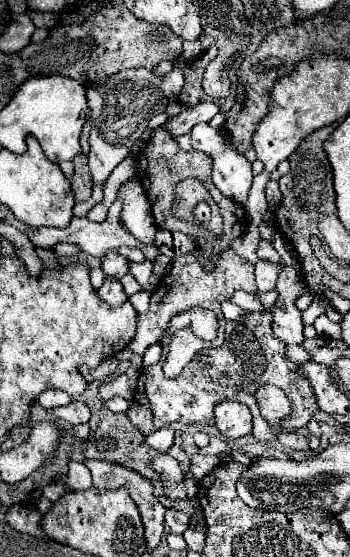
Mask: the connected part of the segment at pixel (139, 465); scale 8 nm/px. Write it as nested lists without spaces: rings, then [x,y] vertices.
[[[92,398],[86,402],[90,412],[92,412],[92,418],[90,418],[90,436],[86,438],[86,442],[82,444],[82,454],[84,458],[94,458],[94,460],[106,460],[106,462],[114,462],[114,464],[120,464],[124,468],[130,468],[134,472],[138,472],[140,476],[146,476],[148,480],[153,480],[155,486],[154,496],[167,508],[176,508],[177,510],[184,511],[186,514],[191,515],[196,508],[198,508],[198,500],[196,500],[196,482],[194,482],[194,476],[188,468],[188,462],[186,462],[186,456],[182,456],[182,472],[184,472],[184,478],[186,478],[186,500],[172,500],[167,496],[164,496],[164,485],[161,476],[150,468],[150,462],[154,456],[158,456],[156,450],[152,450],[145,440],[144,436],[138,431],[132,428],[130,420],[126,418],[126,414],[114,414],[106,408],[106,404],[100,400],[100,398]]]

